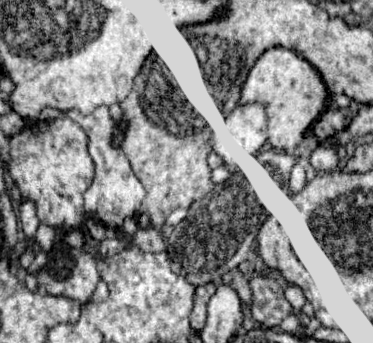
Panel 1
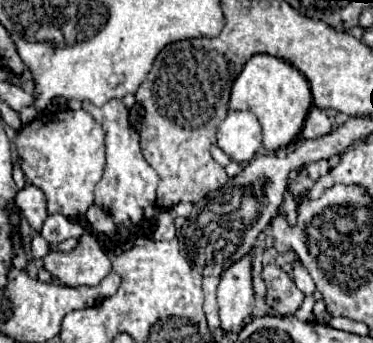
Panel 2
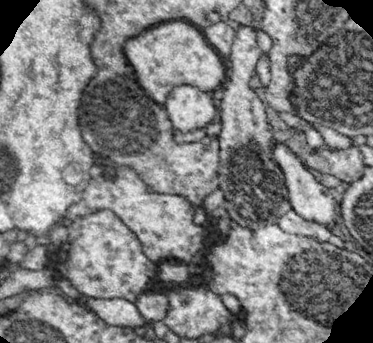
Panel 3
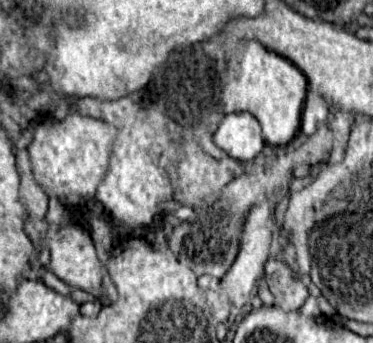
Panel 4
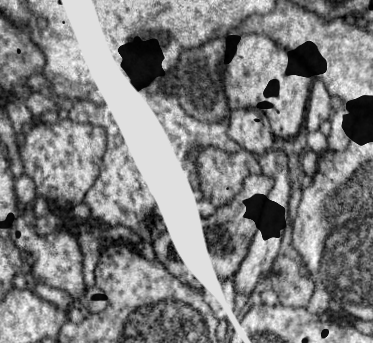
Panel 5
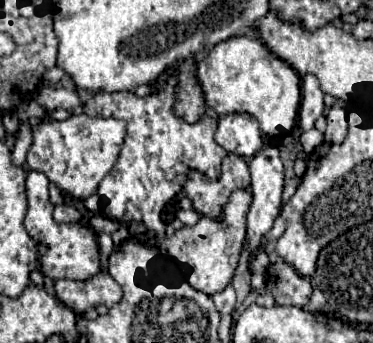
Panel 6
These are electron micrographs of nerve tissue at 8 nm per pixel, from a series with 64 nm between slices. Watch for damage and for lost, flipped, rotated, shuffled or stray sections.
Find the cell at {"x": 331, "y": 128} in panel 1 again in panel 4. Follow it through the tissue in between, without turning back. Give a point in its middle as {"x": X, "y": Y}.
{"x": 316, "y": 113}

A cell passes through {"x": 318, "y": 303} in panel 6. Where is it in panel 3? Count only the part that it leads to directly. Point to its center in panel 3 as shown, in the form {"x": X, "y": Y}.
{"x": 372, "y": 155}

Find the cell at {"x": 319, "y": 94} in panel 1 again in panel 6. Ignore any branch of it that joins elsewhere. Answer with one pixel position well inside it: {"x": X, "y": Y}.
{"x": 241, "y": 75}

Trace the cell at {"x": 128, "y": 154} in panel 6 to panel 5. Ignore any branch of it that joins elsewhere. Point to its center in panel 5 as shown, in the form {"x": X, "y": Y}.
{"x": 128, "y": 187}

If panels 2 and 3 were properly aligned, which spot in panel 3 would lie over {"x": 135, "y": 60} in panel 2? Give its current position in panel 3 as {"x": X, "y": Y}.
{"x": 66, "y": 147}

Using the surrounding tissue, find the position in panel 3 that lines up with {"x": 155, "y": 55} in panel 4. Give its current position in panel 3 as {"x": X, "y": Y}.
{"x": 74, "y": 128}

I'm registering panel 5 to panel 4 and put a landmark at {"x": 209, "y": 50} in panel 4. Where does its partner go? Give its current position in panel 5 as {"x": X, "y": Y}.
{"x": 218, "y": 46}

